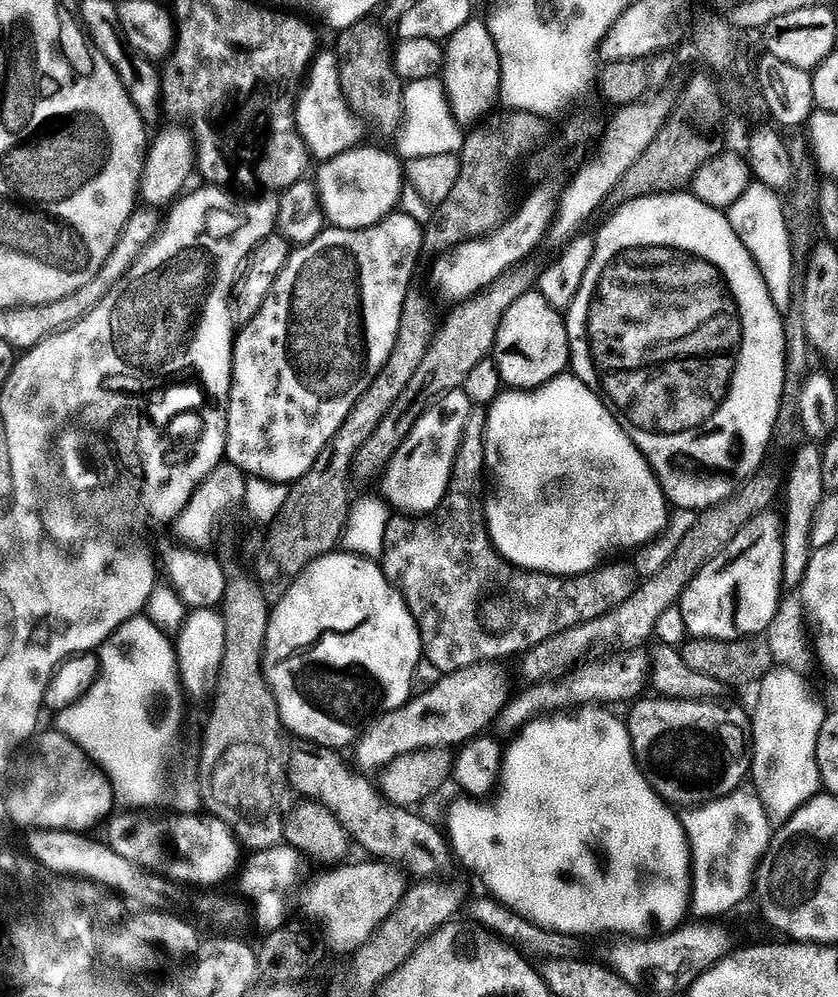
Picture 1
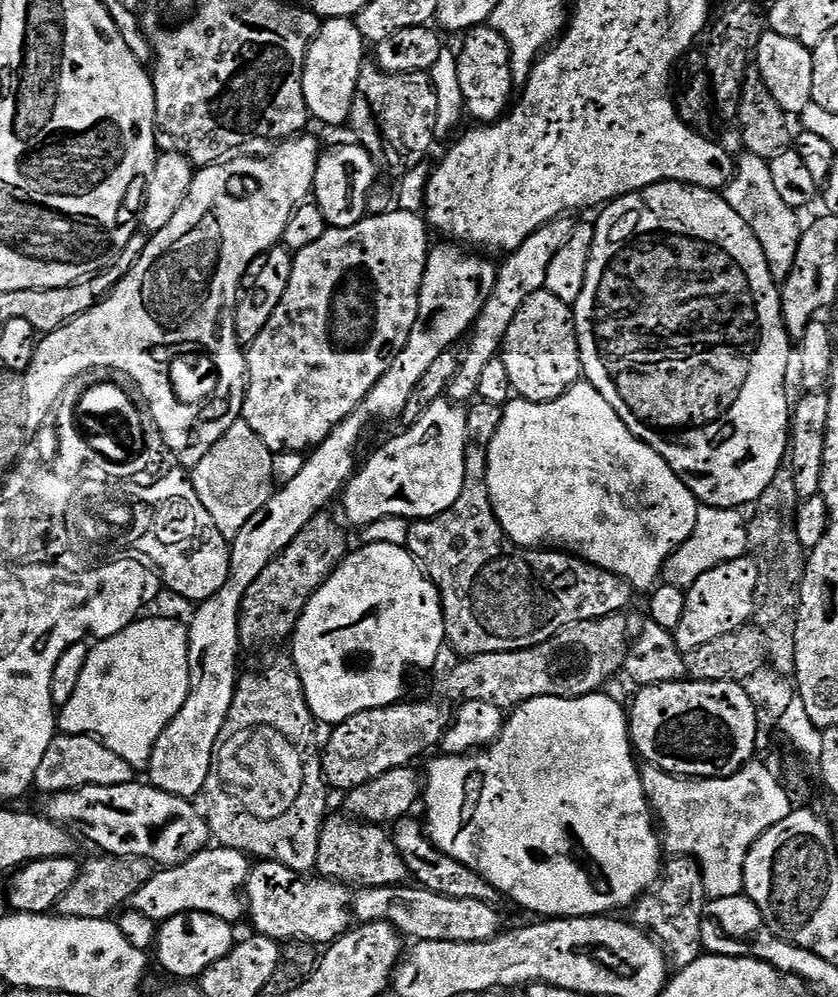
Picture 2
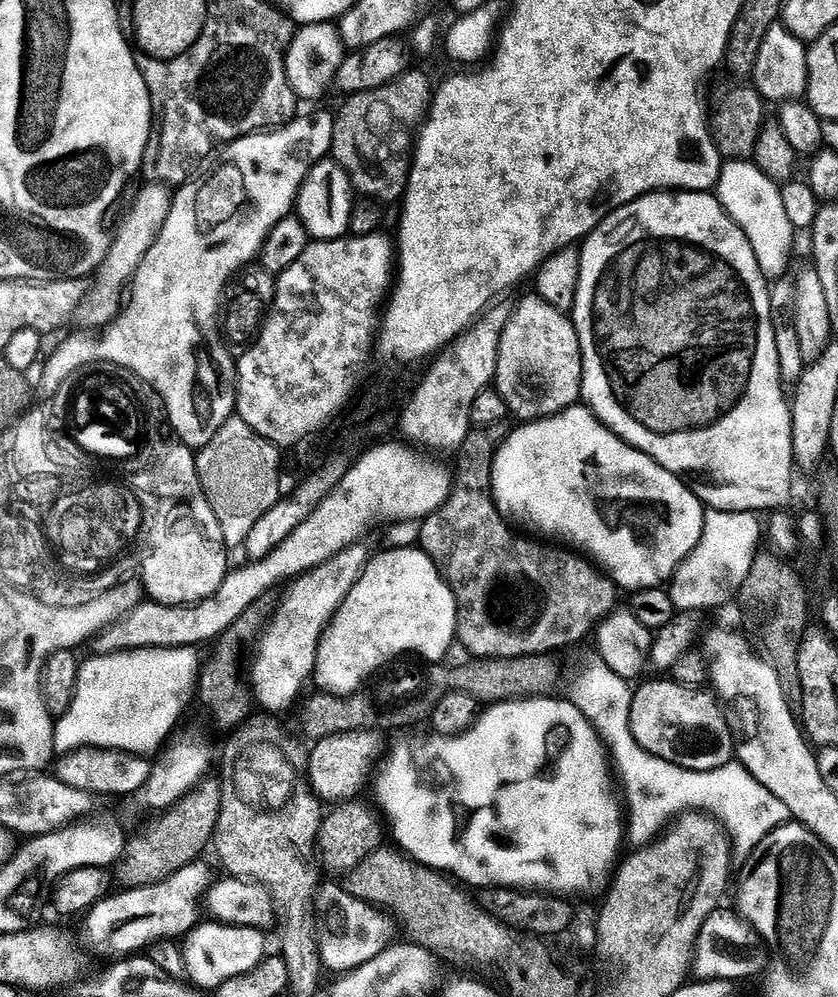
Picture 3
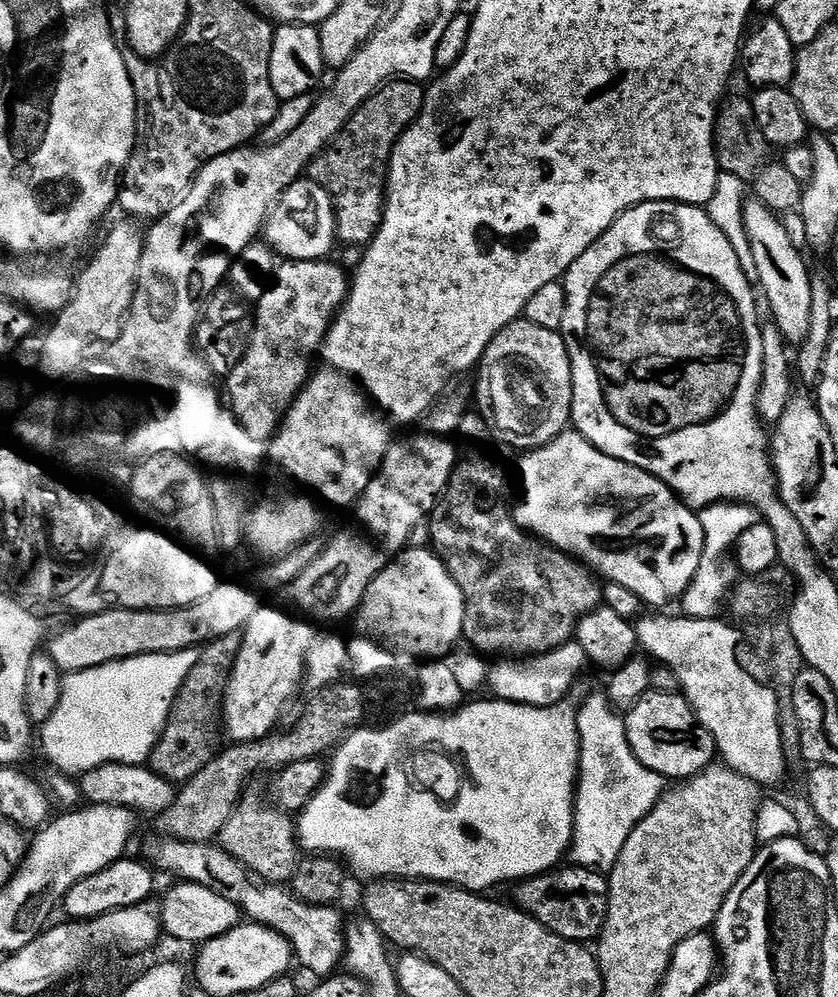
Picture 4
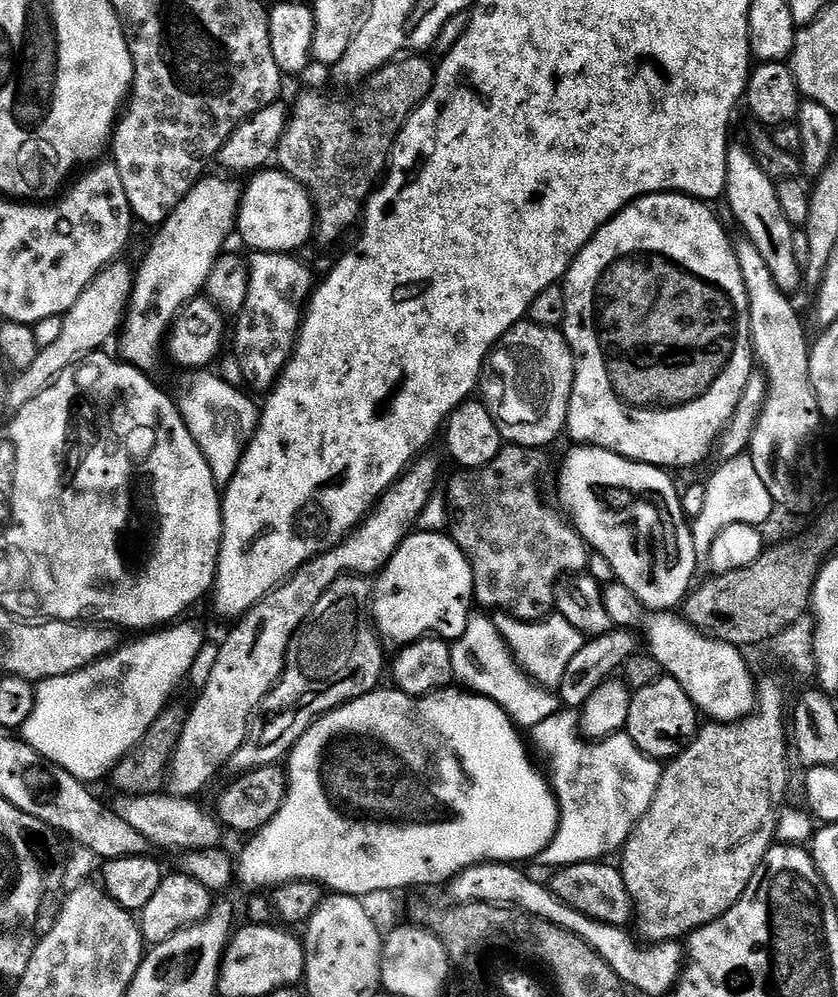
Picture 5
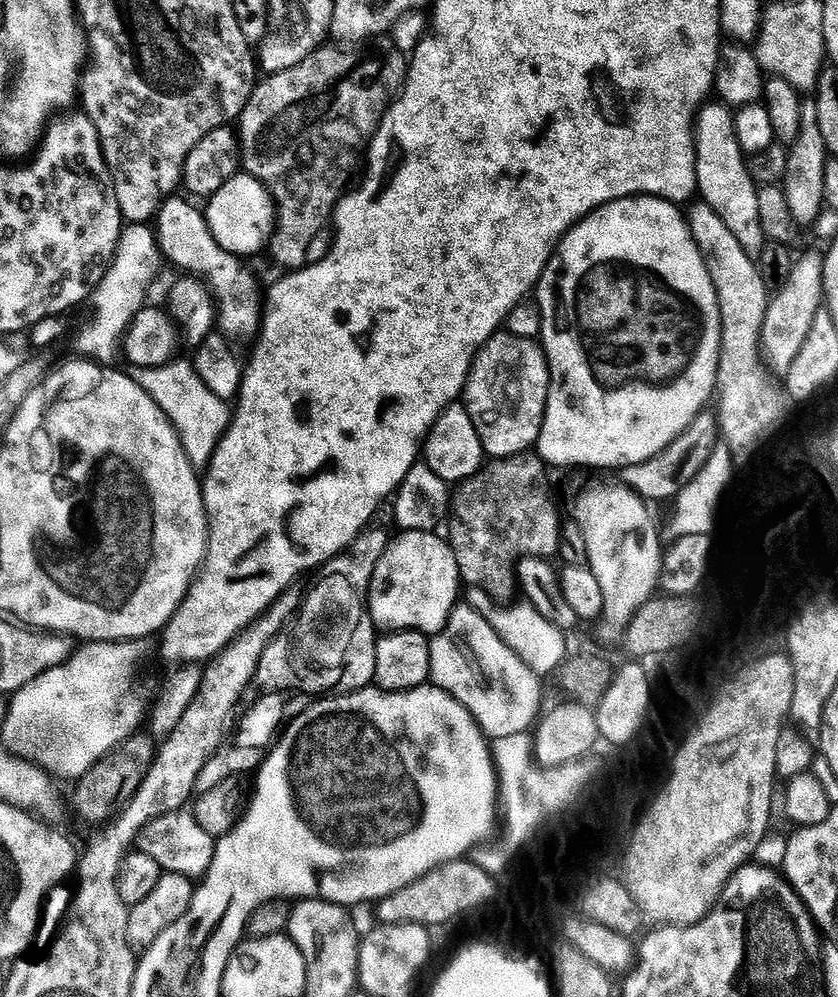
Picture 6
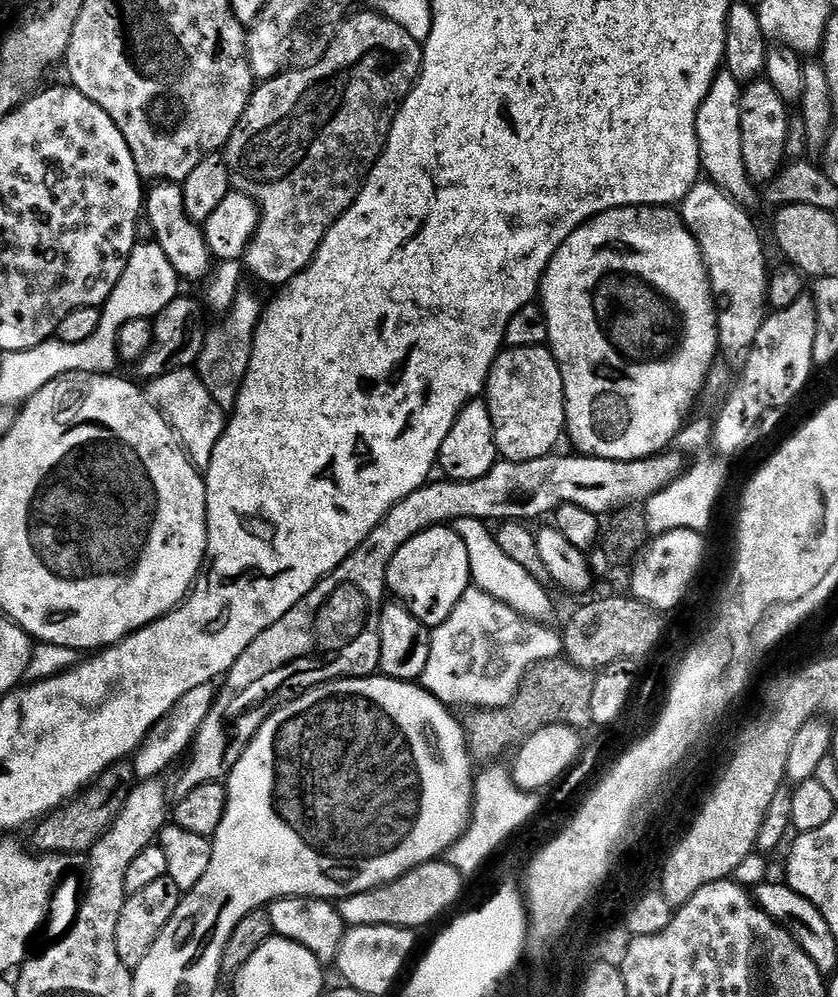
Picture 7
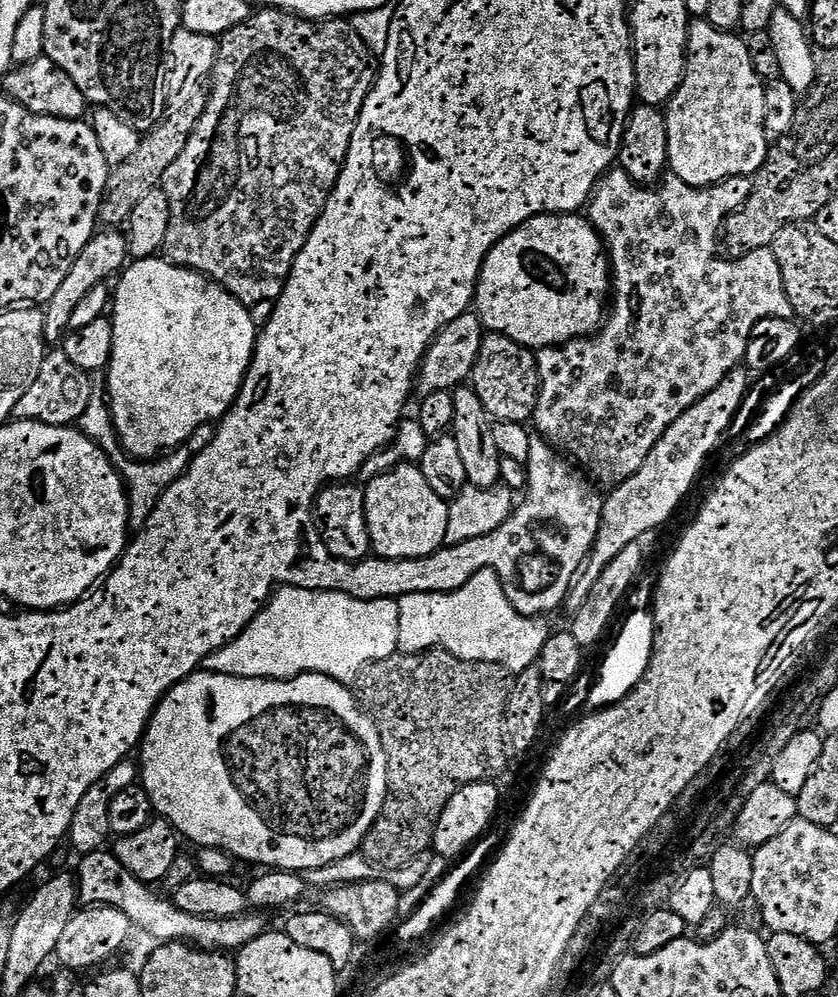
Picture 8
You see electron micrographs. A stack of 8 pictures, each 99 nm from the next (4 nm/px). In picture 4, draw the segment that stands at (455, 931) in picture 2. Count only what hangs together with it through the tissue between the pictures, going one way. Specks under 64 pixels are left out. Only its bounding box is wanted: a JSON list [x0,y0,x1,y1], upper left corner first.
[142,838,347,978]

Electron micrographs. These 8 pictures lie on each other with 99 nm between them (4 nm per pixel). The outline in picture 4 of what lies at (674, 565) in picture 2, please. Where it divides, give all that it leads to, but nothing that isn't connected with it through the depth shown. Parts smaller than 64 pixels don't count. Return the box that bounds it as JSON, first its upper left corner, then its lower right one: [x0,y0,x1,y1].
[680,502,760,619]

